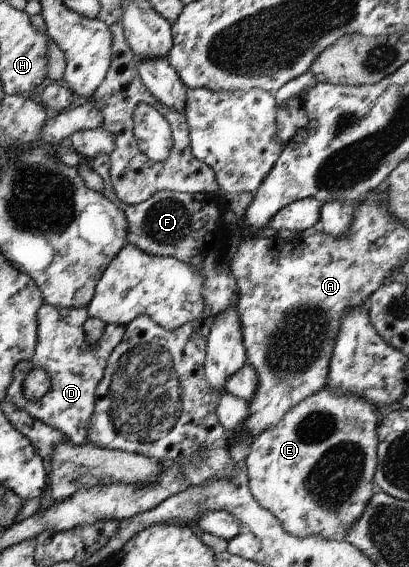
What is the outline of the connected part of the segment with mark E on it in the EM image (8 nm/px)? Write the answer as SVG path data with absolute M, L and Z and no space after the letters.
M326 386L294 404L272 428L258 432L249 444L244 466L254 500L280 522L284 532L296 538L318 534L324 540L342 541L375 492L372 478L377 464L376 430L381 412L370 400L352 392L336 396Z

